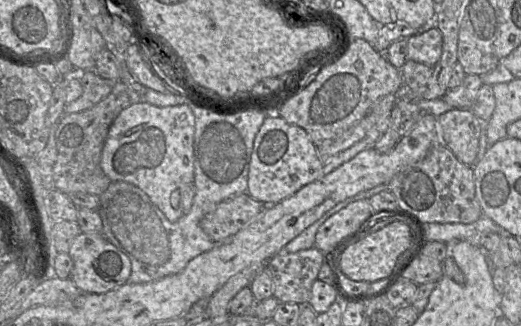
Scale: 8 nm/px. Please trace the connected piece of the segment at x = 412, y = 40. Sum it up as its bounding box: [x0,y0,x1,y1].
[407,26,443,67]

